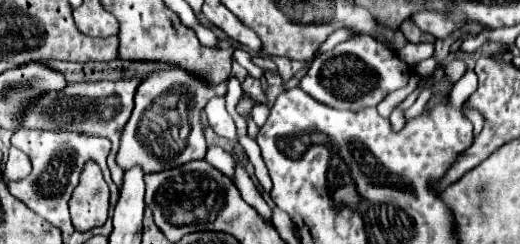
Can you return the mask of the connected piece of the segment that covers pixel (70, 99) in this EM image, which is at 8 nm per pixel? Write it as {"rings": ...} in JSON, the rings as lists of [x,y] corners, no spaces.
{"rings":[[[122,79],[118,83],[100,81],[100,83],[68,83],[64,89],[56,93],[44,93],[34,99],[34,103],[28,105],[24,117],[20,117],[22,129],[50,129],[50,131],[72,131],[86,137],[106,137],[112,143],[110,155],[108,155],[108,167],[112,173],[112,181],[116,187],[122,187],[124,171],[116,165],[116,149],[120,141],[122,127],[126,125],[130,113],[132,113],[132,97],[136,91],[136,85],[140,85],[138,79]]]}

